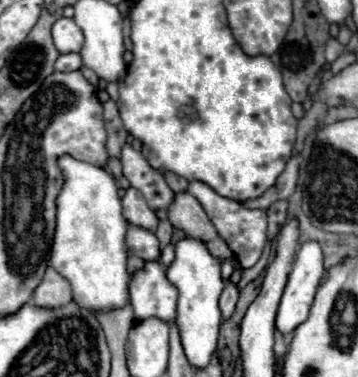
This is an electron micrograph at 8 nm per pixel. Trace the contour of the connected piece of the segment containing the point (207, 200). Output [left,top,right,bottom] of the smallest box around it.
[188,182,266,268]

